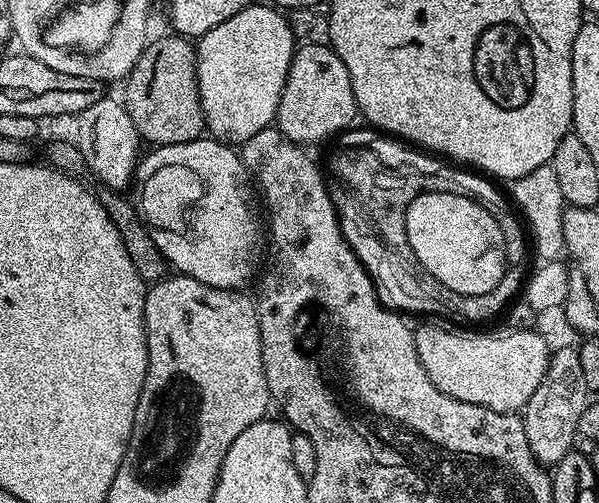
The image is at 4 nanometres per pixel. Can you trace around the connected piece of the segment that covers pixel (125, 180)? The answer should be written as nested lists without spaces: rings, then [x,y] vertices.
[[[111,94],[104,95],[102,100],[78,113],[75,122],[73,140],[79,145],[86,171],[92,172],[102,187],[127,190],[125,188],[133,184],[135,169],[139,167],[141,141],[133,126],[133,118],[127,113],[126,103],[122,99],[114,100]]]

